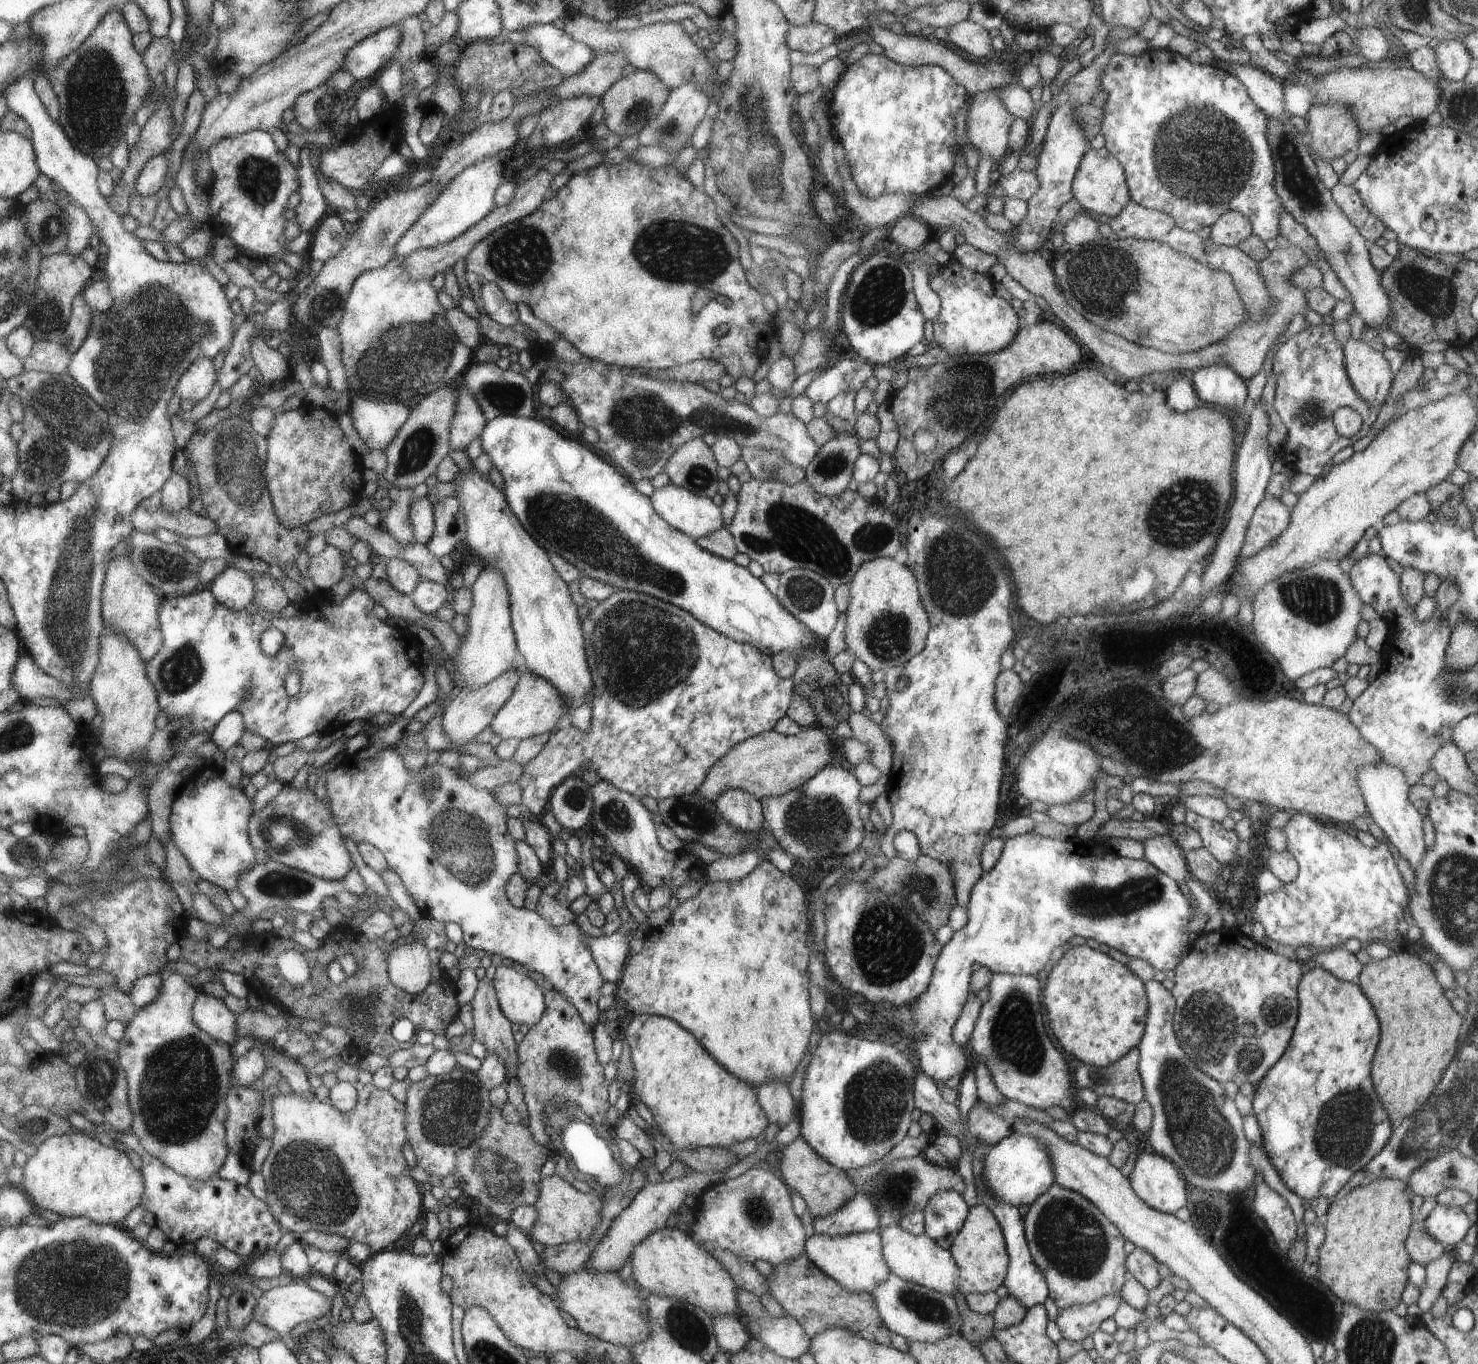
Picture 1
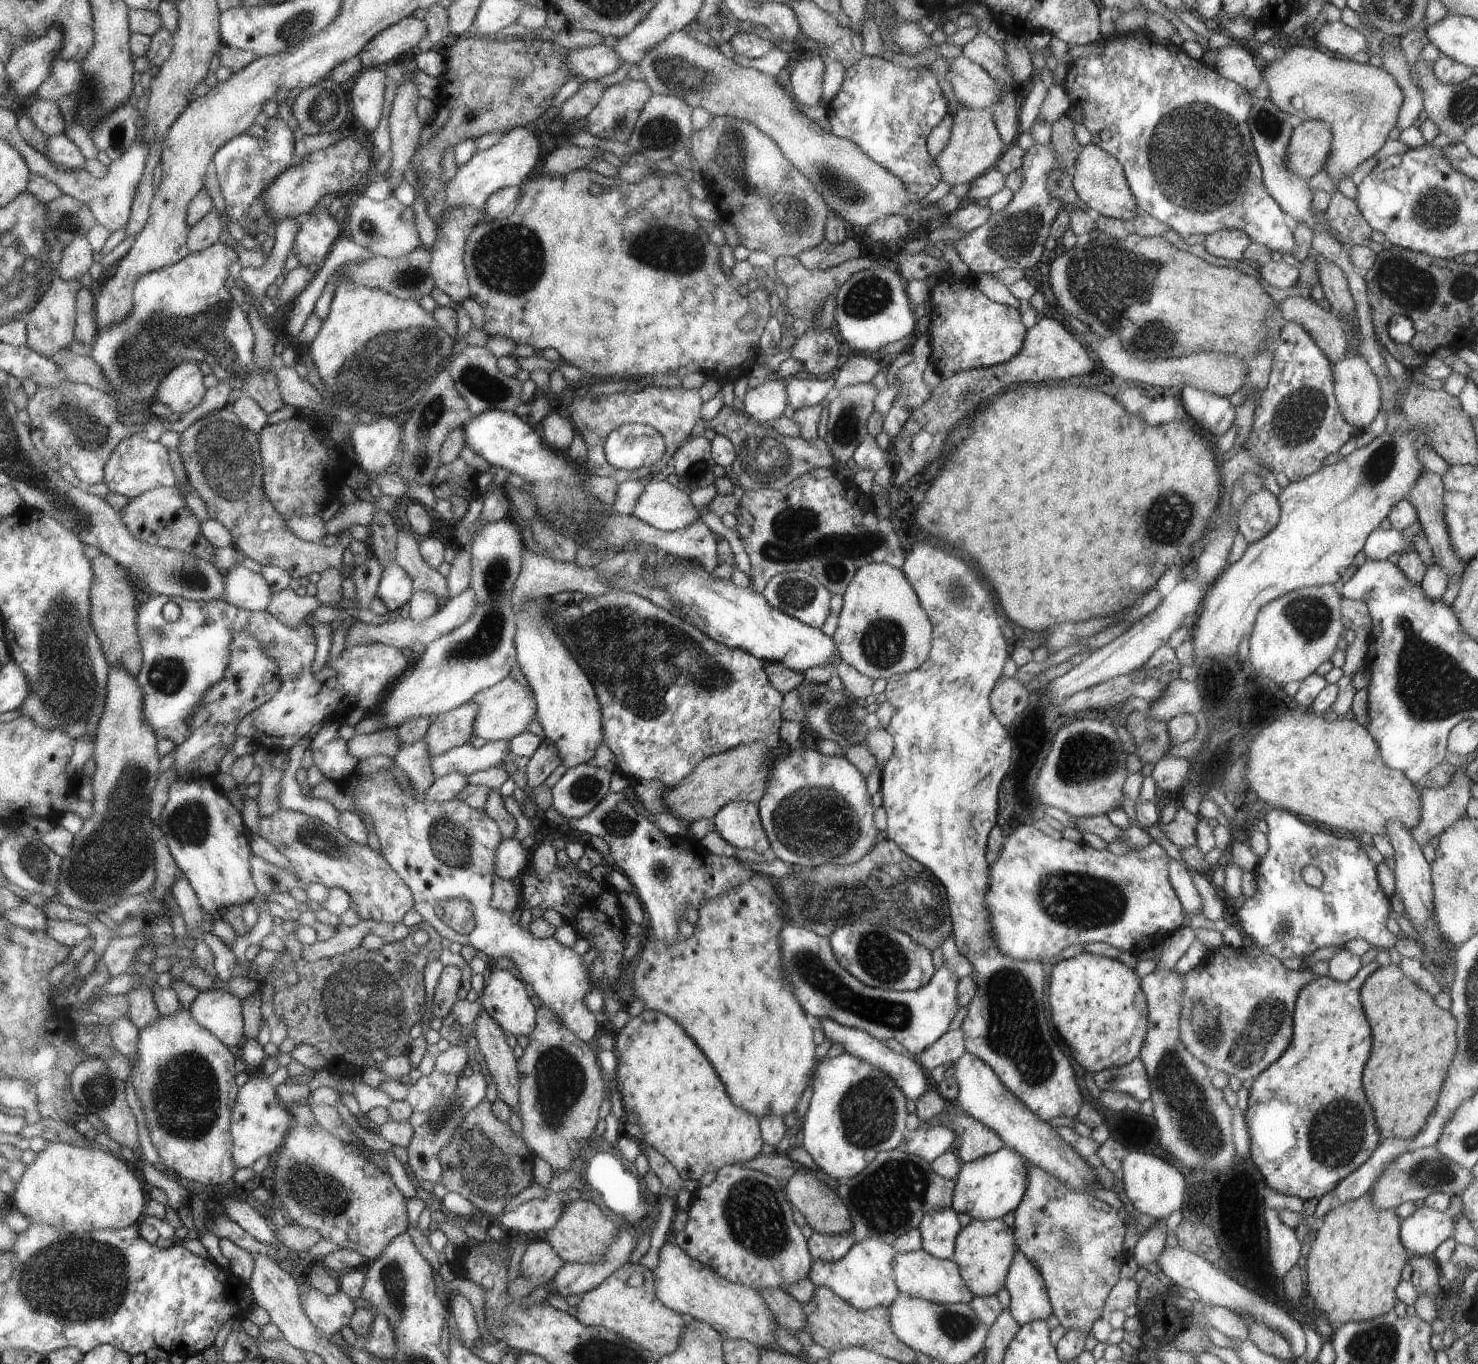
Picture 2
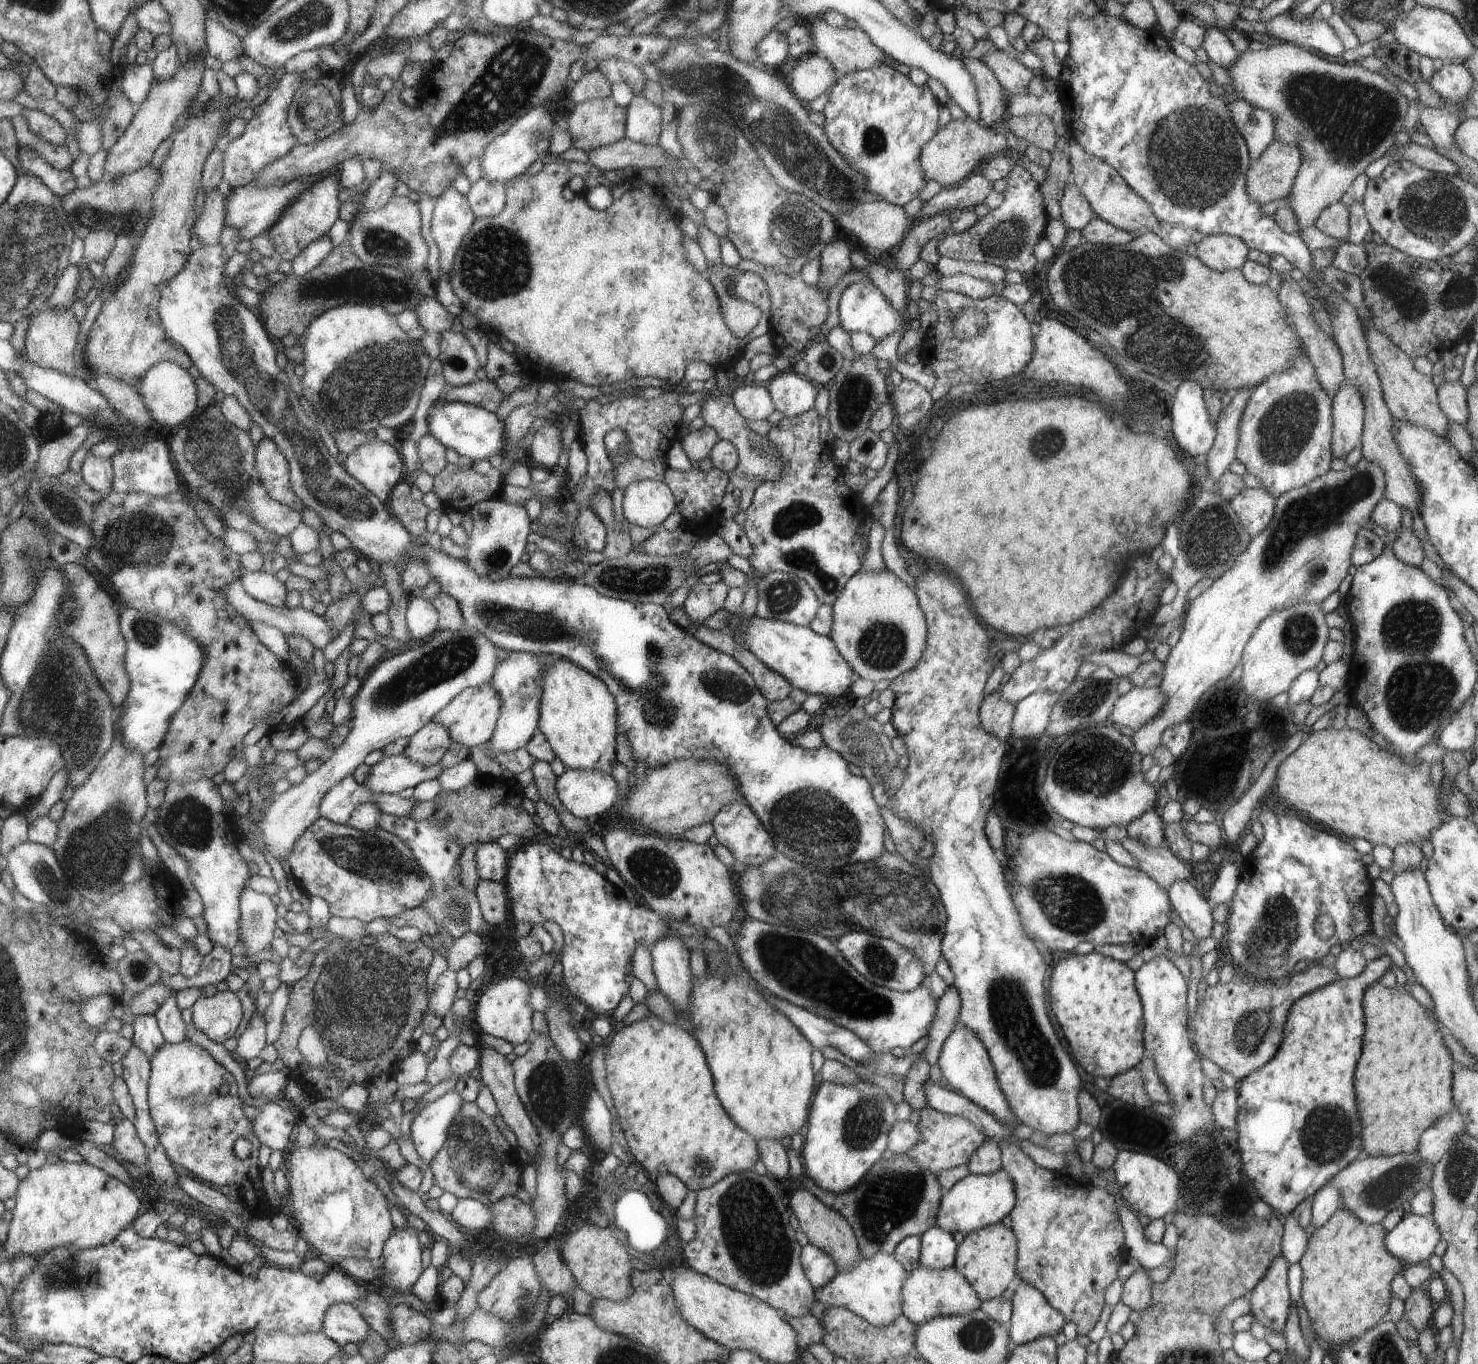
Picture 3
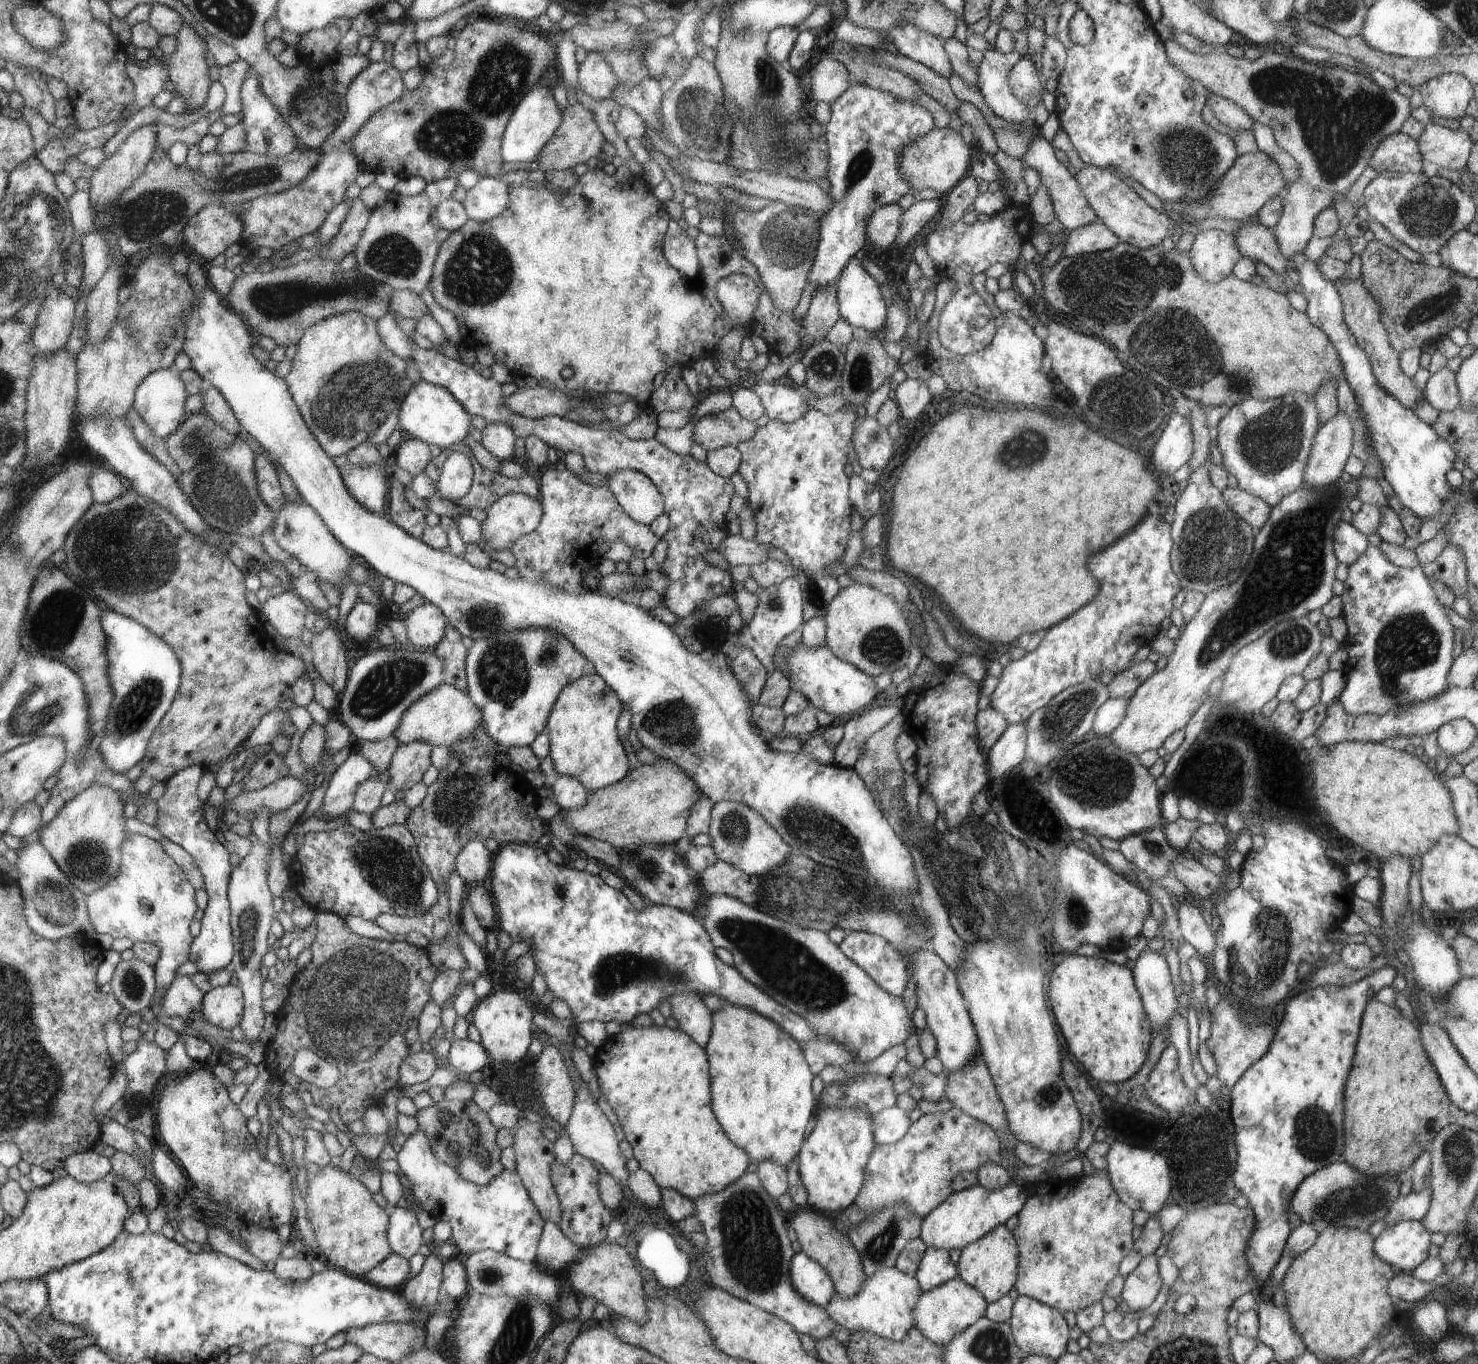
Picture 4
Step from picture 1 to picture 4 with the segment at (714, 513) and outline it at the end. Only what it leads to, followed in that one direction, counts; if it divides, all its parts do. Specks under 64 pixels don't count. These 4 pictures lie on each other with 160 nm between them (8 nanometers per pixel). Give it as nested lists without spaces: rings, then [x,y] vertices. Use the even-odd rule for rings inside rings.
[[[620,469],[607,474],[608,482],[604,485],[613,491],[621,509],[638,523],[649,525],[655,518],[665,512],[665,497],[657,489],[657,485],[649,475],[642,471]]]

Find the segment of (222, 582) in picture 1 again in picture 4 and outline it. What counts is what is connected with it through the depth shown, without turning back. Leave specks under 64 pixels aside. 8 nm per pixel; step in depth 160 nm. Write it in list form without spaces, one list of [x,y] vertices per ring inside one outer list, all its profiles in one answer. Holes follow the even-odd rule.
[[[287,589],[277,596],[268,597],[262,605],[259,614],[267,623],[268,628],[273,632],[280,634],[284,638],[301,638],[302,632],[304,632],[304,624],[306,624],[306,612],[308,610],[308,604],[301,598],[298,598],[294,592]]]

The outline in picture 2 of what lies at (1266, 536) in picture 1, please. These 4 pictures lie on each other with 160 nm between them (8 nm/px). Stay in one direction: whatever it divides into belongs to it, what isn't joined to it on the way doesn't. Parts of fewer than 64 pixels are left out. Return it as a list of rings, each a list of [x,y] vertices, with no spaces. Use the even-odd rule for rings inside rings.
[[[1267,489],[1252,496],[1244,502],[1242,514],[1239,515],[1239,531],[1248,543],[1258,542],[1271,532],[1280,519],[1280,504],[1277,497]]]

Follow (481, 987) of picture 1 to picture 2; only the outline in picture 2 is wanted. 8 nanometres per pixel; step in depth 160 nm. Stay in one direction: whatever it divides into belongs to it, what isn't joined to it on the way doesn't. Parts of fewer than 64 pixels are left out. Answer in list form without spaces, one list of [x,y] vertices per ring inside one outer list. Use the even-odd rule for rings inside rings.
[[[486,1010],[480,1011],[476,1018],[473,1036],[478,1041],[481,1057],[491,1080],[496,1085],[498,1099],[506,1102],[512,1114],[520,1113],[520,1070],[516,1070],[516,1058],[506,1042],[506,1030]]]

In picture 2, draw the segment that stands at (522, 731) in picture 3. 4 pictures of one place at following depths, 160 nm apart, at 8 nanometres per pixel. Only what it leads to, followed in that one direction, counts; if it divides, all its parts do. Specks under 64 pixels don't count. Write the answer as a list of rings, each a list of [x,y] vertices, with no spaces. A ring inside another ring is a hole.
[[[511,740],[486,742],[482,748],[476,750],[472,744],[466,743],[460,748],[432,757],[432,772],[435,778],[440,778],[450,772],[462,772],[469,777],[480,770],[490,770],[504,766],[506,756],[510,753],[508,746]]]

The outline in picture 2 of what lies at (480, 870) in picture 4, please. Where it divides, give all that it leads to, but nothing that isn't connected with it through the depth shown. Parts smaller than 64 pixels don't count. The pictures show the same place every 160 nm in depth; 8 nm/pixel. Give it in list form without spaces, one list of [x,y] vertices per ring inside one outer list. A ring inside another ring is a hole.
[[[514,838],[500,842],[494,856],[494,872],[502,879],[519,882],[521,876],[531,866],[528,850]]]

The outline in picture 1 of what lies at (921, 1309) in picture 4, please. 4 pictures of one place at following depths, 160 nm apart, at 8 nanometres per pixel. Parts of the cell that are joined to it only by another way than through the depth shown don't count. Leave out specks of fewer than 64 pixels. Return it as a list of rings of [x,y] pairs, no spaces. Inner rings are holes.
[[[900,1224],[886,1226],[878,1231],[884,1243],[885,1262],[893,1274],[900,1276],[902,1280],[926,1286],[940,1294],[948,1294],[952,1297],[958,1294],[958,1286],[956,1286],[958,1268],[949,1250],[934,1242],[926,1234],[917,1236],[910,1234],[908,1230],[902,1230]]]

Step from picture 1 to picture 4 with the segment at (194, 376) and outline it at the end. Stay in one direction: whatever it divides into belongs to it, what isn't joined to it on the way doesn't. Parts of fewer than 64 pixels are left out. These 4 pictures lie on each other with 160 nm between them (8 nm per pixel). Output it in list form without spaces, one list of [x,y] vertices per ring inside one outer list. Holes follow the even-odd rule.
[[[174,368],[158,369],[150,373],[141,382],[133,400],[133,408],[136,409],[136,412],[143,418],[152,432],[162,440],[166,440],[186,417],[183,408],[188,394],[185,384],[177,374],[178,372]]]

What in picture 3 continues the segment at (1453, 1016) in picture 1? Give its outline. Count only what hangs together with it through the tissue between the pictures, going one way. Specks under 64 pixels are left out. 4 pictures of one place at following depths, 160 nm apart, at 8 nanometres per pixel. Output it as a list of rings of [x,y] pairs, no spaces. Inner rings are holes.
[[[1378,981],[1365,990],[1363,998],[1364,1024],[1362,1056],[1354,1074],[1354,1094],[1358,1102],[1358,1118],[1362,1122],[1361,1154],[1389,1157],[1417,1150],[1421,1134],[1452,1112],[1454,1061],[1444,1046],[1445,1031],[1434,1015],[1410,994],[1410,984],[1387,989]]]

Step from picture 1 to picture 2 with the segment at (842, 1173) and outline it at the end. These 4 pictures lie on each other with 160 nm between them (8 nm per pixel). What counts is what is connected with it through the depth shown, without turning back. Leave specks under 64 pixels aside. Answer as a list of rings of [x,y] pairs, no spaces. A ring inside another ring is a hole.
[[[808,1169],[798,1170],[788,1178],[786,1197],[793,1203],[794,1208],[798,1208],[804,1215],[806,1224],[814,1232],[836,1236],[836,1234],[848,1234],[853,1230],[853,1218],[847,1204],[836,1194],[834,1188],[828,1186],[826,1182],[818,1182],[818,1178],[813,1172],[808,1172]]]

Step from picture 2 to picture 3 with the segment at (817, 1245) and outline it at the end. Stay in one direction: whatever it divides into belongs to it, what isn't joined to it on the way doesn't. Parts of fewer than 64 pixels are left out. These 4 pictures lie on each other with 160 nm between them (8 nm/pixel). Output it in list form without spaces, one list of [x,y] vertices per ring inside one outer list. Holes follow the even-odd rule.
[[[807,1244],[802,1247],[801,1263],[816,1291],[828,1285],[837,1276],[837,1266],[833,1259],[817,1246]]]

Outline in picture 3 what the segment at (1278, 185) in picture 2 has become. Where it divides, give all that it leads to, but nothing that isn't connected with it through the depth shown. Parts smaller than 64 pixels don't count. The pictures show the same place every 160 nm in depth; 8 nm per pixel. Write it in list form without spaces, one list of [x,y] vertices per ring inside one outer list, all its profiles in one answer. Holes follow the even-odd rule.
[[[1242,99],[1228,102],[1227,107],[1236,130],[1245,140],[1249,155],[1257,159],[1275,140],[1274,117]]]

